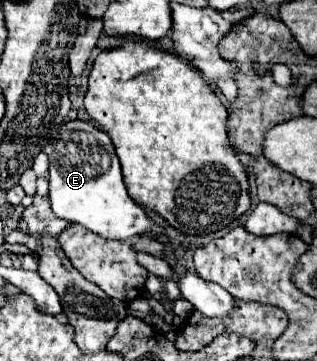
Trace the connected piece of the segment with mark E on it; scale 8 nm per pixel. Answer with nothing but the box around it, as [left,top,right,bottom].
[44,122,154,238]

